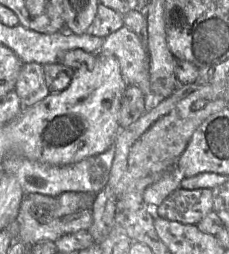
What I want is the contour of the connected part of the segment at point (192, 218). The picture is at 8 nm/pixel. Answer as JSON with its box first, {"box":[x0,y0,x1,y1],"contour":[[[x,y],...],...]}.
{"box":[154,189,213,224],"contour":[[[184,189],[173,191],[154,209],[155,217],[178,221],[183,224],[198,224],[213,210],[213,189]]]}

